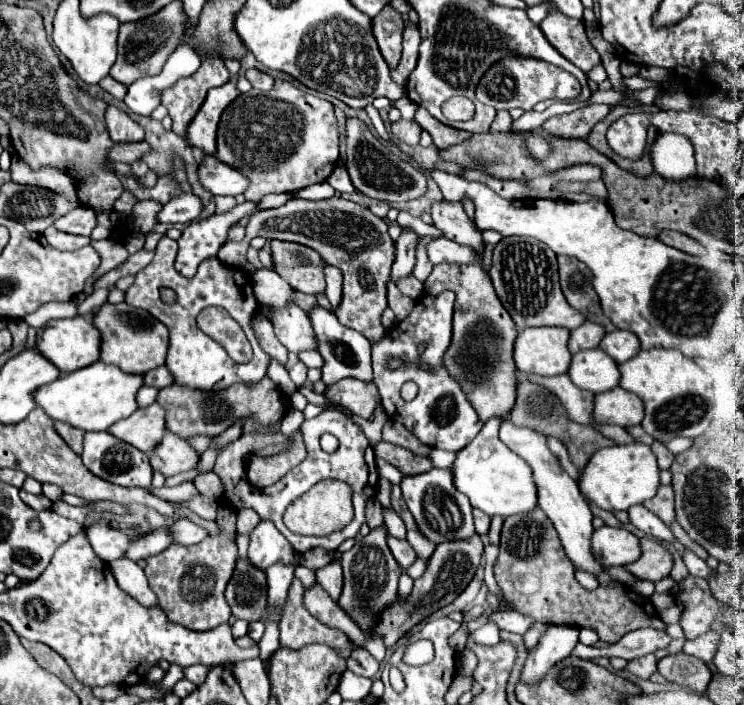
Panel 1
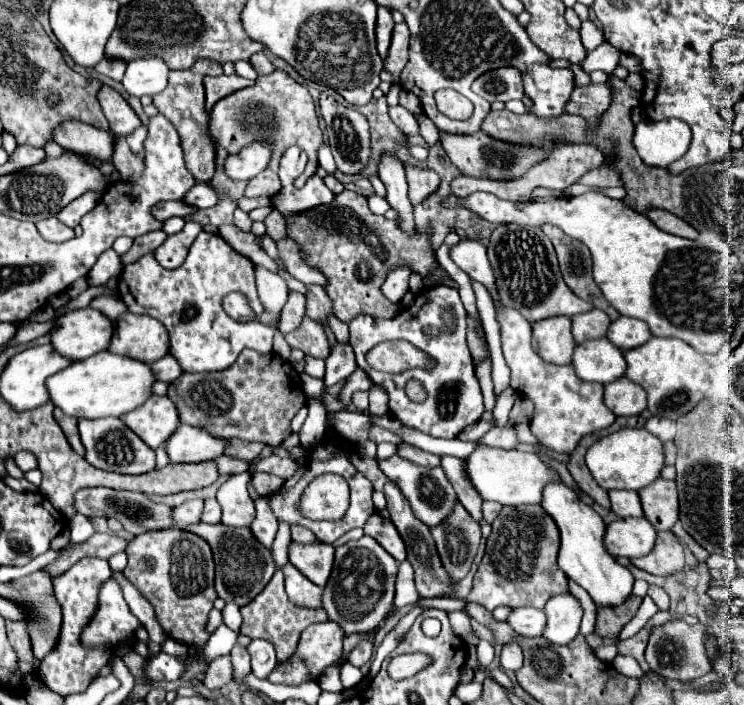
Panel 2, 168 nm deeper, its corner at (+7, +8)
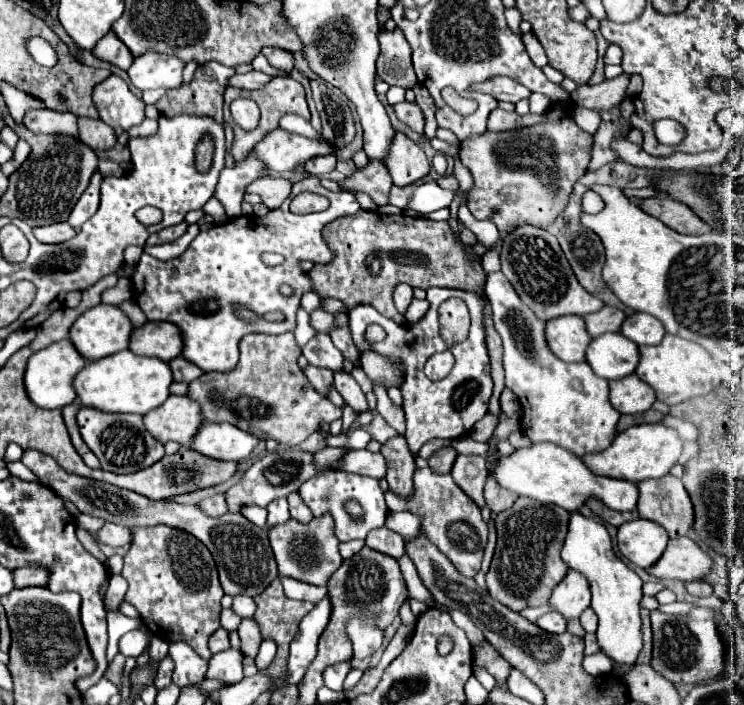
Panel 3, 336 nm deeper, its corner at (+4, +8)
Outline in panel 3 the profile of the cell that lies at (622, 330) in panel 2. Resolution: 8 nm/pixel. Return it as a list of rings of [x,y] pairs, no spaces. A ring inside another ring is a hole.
[[[635,312],[635,314],[627,316],[627,320],[623,322],[621,334],[627,336],[629,340],[633,340],[637,346],[643,346],[643,344],[661,342],[665,336],[665,328],[655,316]]]

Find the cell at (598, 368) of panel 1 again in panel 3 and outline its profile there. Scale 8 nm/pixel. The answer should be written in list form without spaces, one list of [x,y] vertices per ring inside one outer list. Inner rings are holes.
[[[619,332],[603,334],[589,344],[587,362],[597,376],[617,380],[635,372],[639,364],[639,348]]]

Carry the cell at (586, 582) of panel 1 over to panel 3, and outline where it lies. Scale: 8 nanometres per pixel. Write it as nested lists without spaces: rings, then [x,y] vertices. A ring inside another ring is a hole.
[[[587,608],[583,614],[581,614],[581,626],[587,630],[587,632],[596,632],[598,627],[597,614],[591,610],[591,608]]]

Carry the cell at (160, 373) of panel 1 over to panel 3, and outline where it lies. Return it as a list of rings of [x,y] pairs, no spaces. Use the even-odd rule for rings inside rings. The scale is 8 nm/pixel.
[[[177,356],[169,362],[173,376],[177,382],[193,382],[197,380],[197,376],[201,376],[201,368],[197,368],[195,364],[191,364],[189,360],[185,360],[183,356]]]

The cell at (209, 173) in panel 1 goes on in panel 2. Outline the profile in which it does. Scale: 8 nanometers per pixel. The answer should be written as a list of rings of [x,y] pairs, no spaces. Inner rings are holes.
[[[254,142],[242,148],[238,154],[230,154],[224,162],[224,172],[232,180],[250,180],[260,174],[270,160],[268,142]]]

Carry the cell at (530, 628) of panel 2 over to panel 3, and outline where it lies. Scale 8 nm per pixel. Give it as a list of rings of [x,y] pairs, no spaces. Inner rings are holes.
[[[549,612],[537,620],[537,626],[553,634],[563,634],[567,630],[567,620],[565,616],[559,616],[559,612]]]

